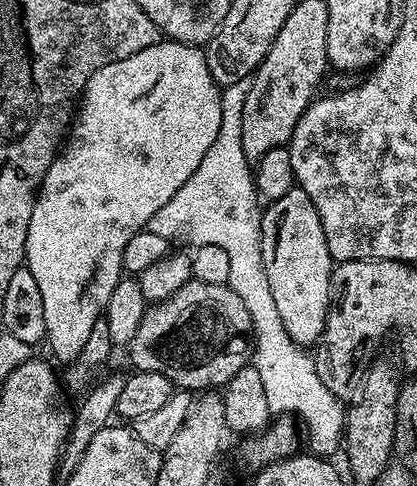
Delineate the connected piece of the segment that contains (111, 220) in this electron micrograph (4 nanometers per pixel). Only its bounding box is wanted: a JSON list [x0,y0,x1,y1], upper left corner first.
[25,39,223,363]

